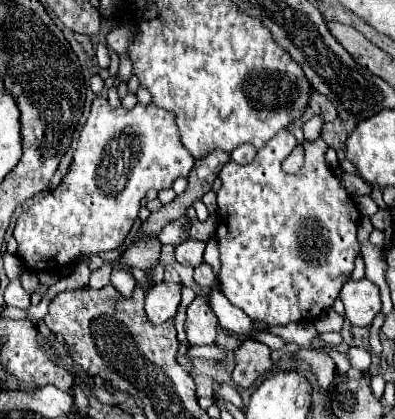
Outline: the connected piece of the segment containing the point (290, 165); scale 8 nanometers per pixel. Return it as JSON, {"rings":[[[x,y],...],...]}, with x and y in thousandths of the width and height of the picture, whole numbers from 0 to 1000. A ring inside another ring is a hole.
{"rings":[[[749,351],[744,365],[714,389],[714,408],[719,413],[754,413],[765,403],[765,394],[770,394],[770,360],[765,360],[765,351]]]}

